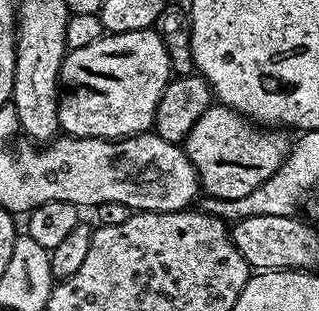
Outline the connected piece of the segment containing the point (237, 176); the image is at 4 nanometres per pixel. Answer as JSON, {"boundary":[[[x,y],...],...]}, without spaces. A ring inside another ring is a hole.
{"boundary":[[[211,104],[186,136],[186,159],[194,166],[201,189],[209,197],[224,202],[240,200],[240,196],[256,192],[290,155],[291,139],[282,134],[285,133],[281,129],[263,128],[232,108]]]}

